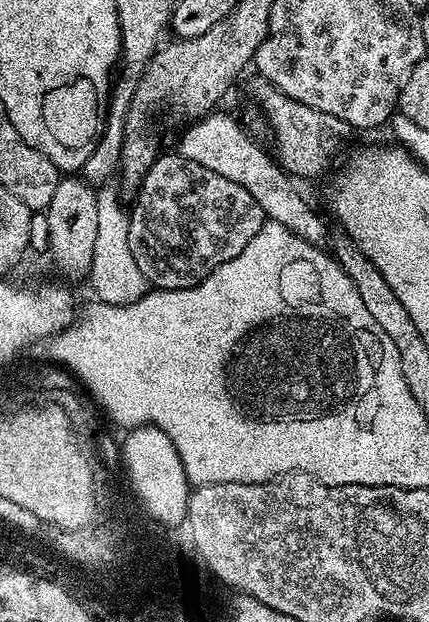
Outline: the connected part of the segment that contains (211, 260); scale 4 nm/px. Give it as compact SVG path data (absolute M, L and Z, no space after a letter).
M177 152L162 153L155 160L146 172L135 199L137 205L134 208L132 206L129 212L129 250L148 285L157 290L191 289L199 285L217 266L241 254L266 220L261 206L237 182L232 182Z

